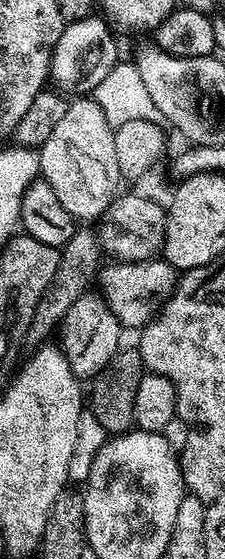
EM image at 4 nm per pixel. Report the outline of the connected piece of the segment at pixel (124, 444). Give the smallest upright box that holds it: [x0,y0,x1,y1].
[92,429,186,538]

